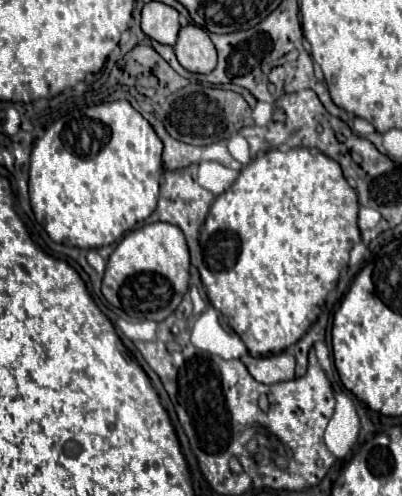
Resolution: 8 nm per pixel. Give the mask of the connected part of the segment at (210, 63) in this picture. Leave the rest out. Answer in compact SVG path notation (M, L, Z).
M197 24L183 26L179 30L179 38L173 48L179 64L189 72L209 74L217 66L215 46L209 34Z

